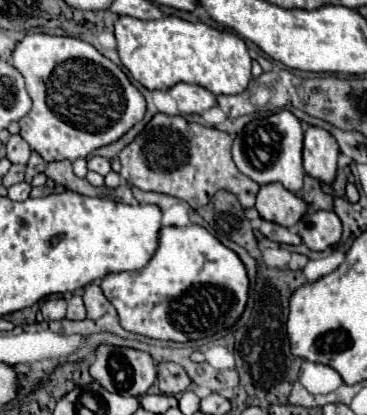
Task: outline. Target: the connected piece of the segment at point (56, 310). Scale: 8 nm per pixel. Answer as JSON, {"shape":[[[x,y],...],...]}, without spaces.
{"shape":[[[61,296],[45,300],[45,304],[41,306],[41,314],[43,314],[45,322],[49,322],[49,320],[63,320],[65,318],[65,310],[67,310],[67,302]]]}

